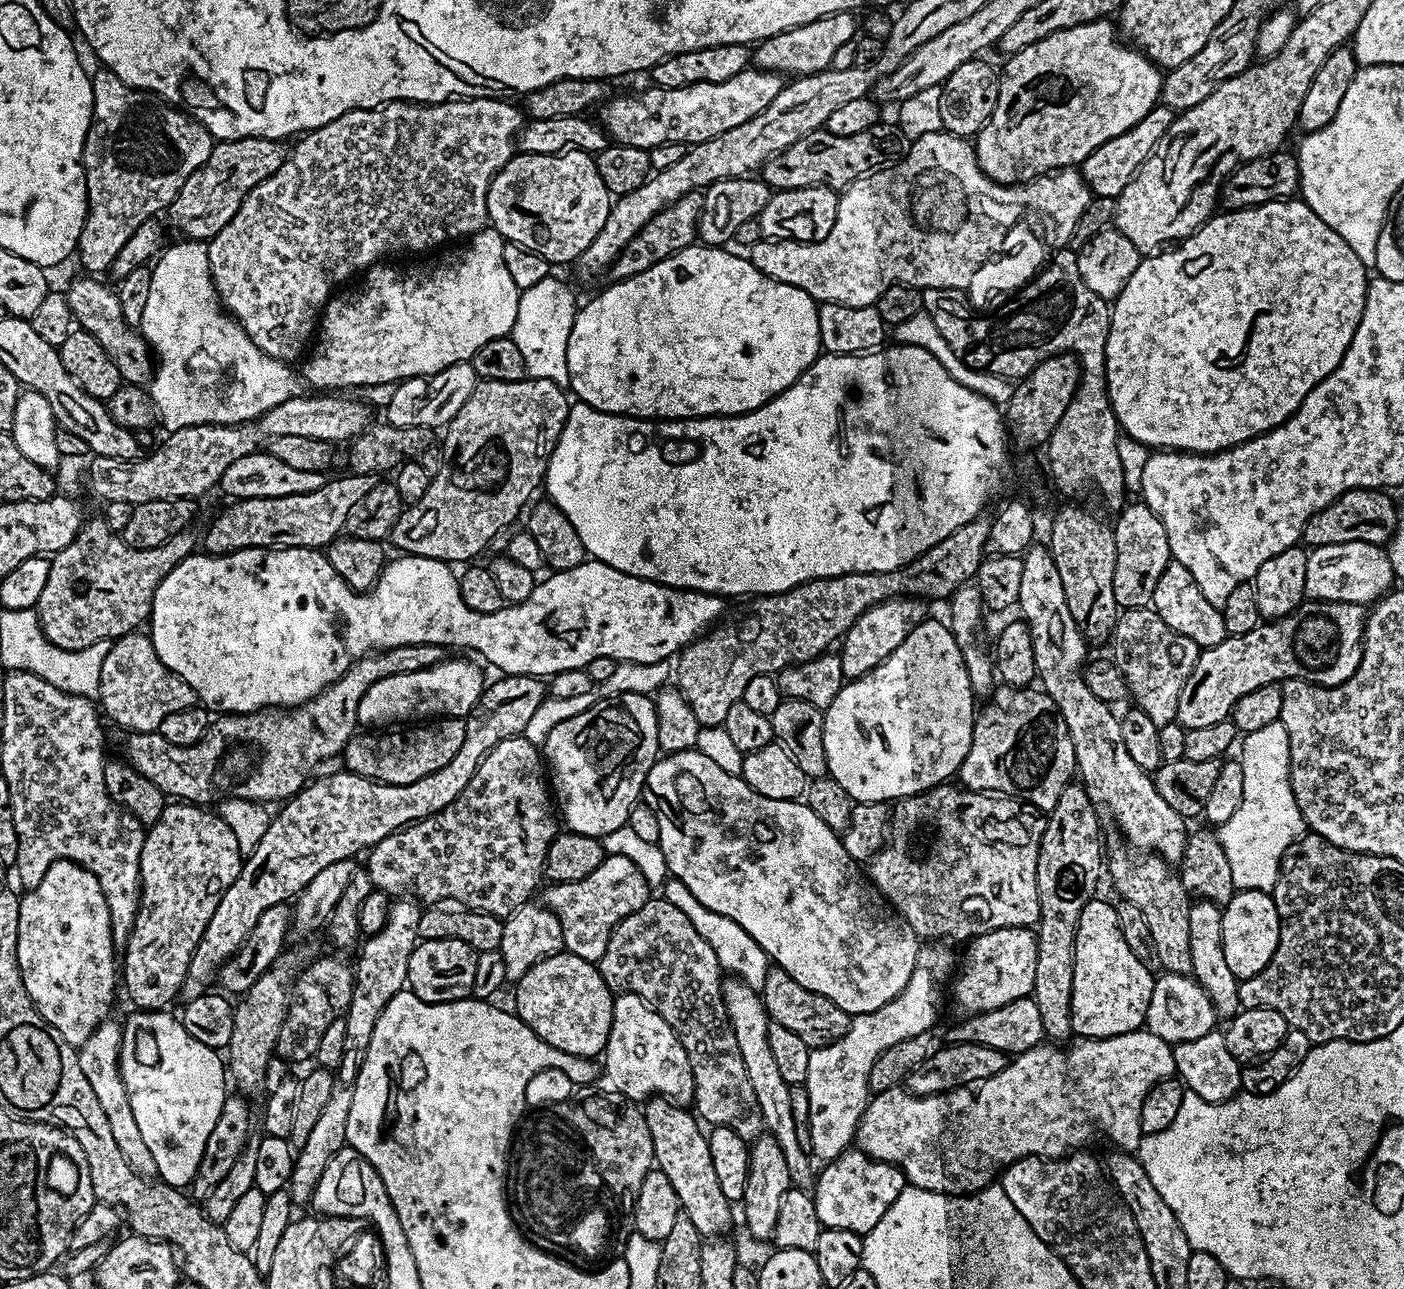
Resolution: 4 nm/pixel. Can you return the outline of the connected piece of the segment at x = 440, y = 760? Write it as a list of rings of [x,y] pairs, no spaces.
[[[459,716],[436,718],[403,730],[364,730],[353,735],[345,746],[343,767],[359,776],[377,780],[379,784],[418,782],[418,778],[426,778],[426,774],[434,774],[434,770],[442,770],[446,762],[451,762],[465,738],[466,719]]]

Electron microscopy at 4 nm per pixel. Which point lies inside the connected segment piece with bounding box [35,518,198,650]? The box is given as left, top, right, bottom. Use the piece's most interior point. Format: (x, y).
(100, 588)

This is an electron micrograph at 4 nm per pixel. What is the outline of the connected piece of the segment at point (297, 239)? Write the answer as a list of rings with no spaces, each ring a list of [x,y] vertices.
[[[491,96],[453,98],[443,100],[440,104],[408,104],[405,100],[393,100],[392,103],[382,104],[378,108],[354,108],[351,112],[334,118],[334,122],[326,126],[303,133],[293,143],[297,144],[291,145],[290,155],[282,162],[279,170],[258,186],[254,186],[254,190],[250,190],[247,198],[240,203],[238,214],[234,214],[234,218],[230,218],[230,222],[226,222],[226,226],[222,226],[222,230],[218,230],[218,234],[207,241],[212,281],[217,294],[220,295],[220,302],[232,319],[237,320],[244,328],[244,333],[252,339],[254,346],[270,354],[270,358],[275,360],[299,361],[317,331],[318,321],[328,301],[333,299],[337,291],[336,284],[346,283],[356,271],[359,273],[373,267],[377,262],[388,258],[391,252],[400,252],[403,248],[409,248],[412,252],[424,252],[427,248],[436,248],[439,244],[446,243],[447,240],[459,241],[481,232],[489,223],[490,182],[517,151],[516,135],[526,123],[525,113],[521,109],[520,113],[514,105],[507,104],[506,101],[507,99]]]

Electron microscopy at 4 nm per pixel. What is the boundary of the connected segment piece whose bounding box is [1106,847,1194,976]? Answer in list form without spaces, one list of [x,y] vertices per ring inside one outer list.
[[[1127,847],[1124,848],[1114,849],[1112,857],[1106,860],[1107,875],[1108,872],[1112,875],[1112,884],[1120,891],[1119,899],[1129,900],[1146,916],[1159,967],[1162,966],[1164,972],[1189,975],[1192,971],[1190,906],[1194,903],[1193,897],[1182,886],[1179,871],[1168,861],[1155,854],[1140,854],[1135,860],[1131,856],[1133,853]]]

